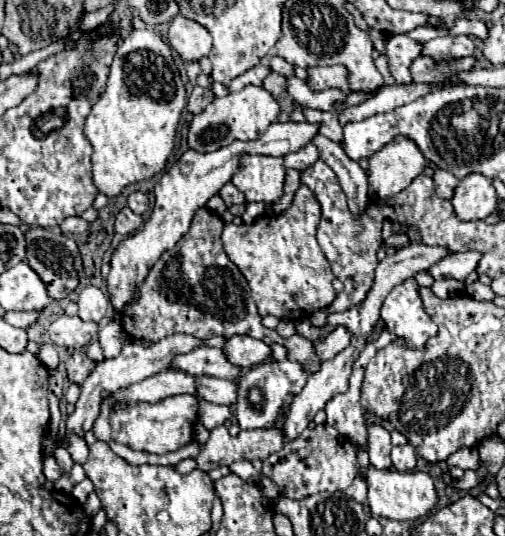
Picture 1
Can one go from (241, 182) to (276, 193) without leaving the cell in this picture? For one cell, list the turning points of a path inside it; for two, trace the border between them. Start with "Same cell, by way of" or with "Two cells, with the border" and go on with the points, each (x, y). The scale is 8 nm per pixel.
Same cell, by way of (259, 188)

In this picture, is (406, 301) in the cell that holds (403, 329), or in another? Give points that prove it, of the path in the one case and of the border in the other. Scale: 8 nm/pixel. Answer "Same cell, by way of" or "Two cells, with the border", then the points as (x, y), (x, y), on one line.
Same cell, by way of (408, 315)

